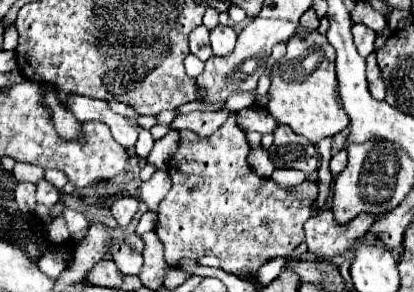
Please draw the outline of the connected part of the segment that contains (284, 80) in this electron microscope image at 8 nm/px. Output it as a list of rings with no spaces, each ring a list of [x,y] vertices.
[[[318,30],[308,32],[304,38],[292,36],[286,42],[286,54],[272,66],[272,86],[268,90],[266,110],[280,122],[288,124],[296,134],[306,136],[312,144],[318,144],[326,136],[334,136],[348,128],[348,114],[340,106],[338,78],[334,66],[336,50]]]

